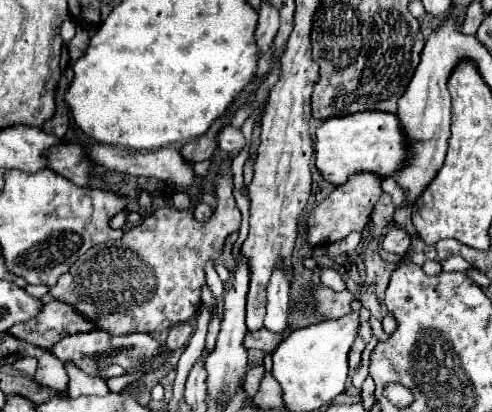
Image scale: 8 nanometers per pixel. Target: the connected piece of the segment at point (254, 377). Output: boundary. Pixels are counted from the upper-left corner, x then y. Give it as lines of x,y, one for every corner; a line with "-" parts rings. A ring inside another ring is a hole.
254,367
254,369
248,373
246,385
244,385
244,389
248,391
248,395
254,395
254,393
258,391
258,383
260,383
262,377
264,377
264,367

